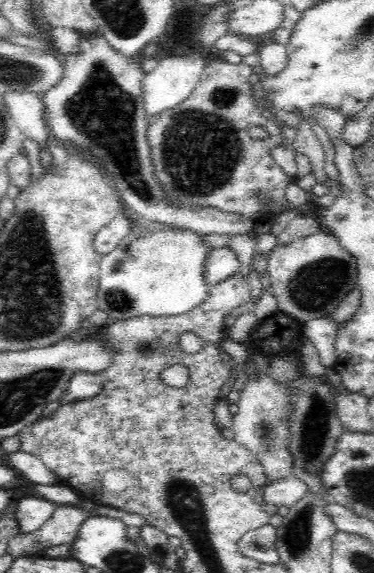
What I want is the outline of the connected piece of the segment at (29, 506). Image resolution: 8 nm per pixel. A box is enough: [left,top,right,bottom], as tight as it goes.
[16,497,56,535]

